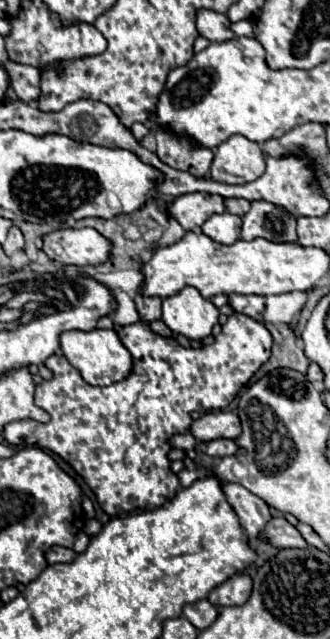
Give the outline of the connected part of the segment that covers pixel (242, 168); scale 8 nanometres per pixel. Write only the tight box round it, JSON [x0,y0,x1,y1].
[210,134,266,184]

